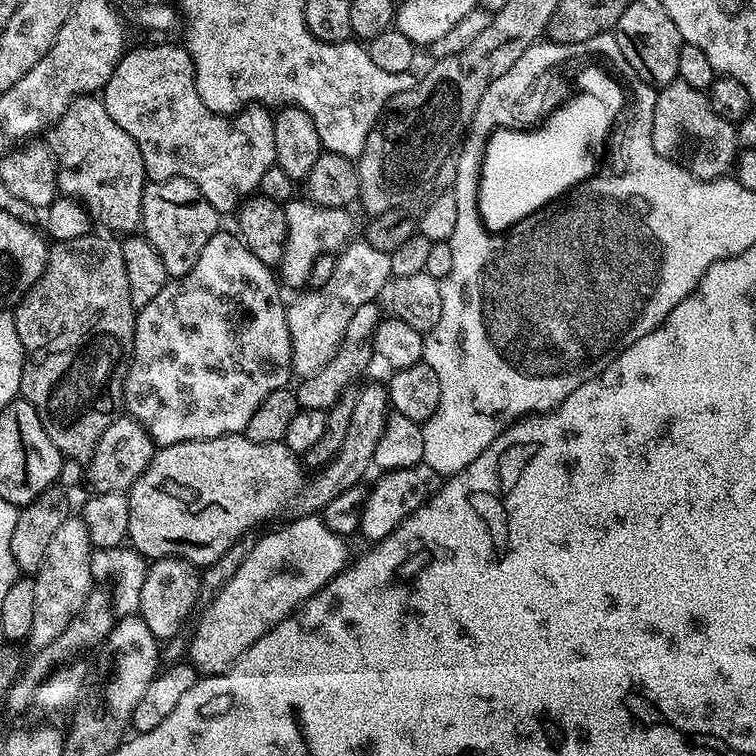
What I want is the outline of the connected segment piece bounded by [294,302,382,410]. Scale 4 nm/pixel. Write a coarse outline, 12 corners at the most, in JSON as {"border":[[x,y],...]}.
{"border":[[378,305],[361,306],[334,358],[303,377],[301,409],[327,410],[374,364]]}

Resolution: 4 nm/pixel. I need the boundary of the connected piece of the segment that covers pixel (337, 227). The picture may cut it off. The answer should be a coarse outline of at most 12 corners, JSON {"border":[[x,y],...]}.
{"border":[[292,198],[278,265],[303,289],[318,258],[353,239],[348,208]]}

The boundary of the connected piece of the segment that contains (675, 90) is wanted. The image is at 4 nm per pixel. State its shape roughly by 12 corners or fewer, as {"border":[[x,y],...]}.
{"border":[[679,78],[654,102],[654,150],[700,180],[733,171],[736,125]]}

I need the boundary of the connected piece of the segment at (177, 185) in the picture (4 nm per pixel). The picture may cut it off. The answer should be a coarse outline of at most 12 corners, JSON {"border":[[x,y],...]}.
{"border":[[186,178],[145,183],[142,234],[169,277],[194,270],[221,213]]}

